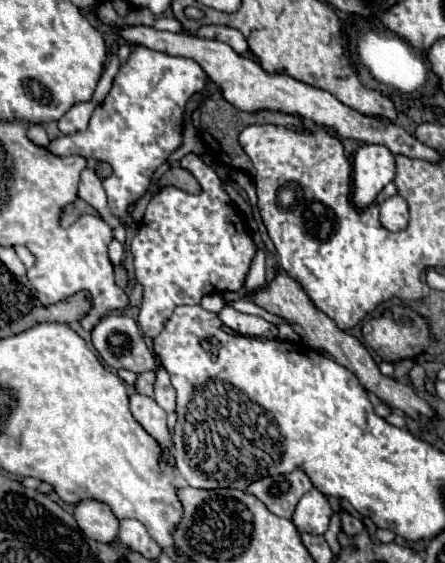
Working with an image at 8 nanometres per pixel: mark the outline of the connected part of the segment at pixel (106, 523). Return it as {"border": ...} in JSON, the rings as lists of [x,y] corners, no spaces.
{"border":[[[85,500],[75,506],[75,520],[79,528],[93,540],[101,544],[111,544],[119,534],[119,520],[113,516],[111,508],[97,502]]]}

